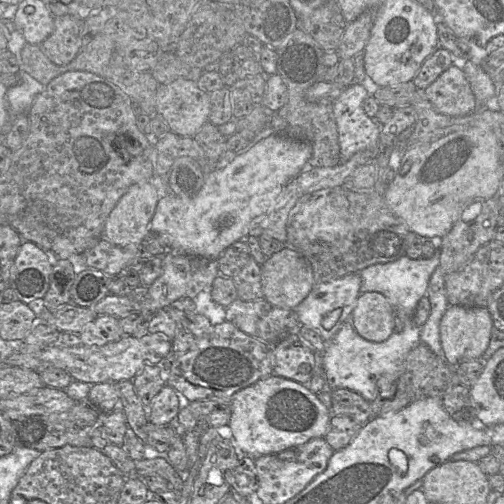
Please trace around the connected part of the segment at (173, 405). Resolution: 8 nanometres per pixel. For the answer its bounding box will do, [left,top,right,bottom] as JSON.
[147,384,184,426]

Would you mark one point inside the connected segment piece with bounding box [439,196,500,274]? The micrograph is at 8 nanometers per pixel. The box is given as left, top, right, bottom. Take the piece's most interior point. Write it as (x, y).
(459, 245)

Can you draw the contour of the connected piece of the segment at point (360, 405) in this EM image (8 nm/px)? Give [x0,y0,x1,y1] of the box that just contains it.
[331,388,373,427]

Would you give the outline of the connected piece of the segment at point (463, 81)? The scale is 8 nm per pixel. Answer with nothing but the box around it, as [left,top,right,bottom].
[424,64,478,116]

